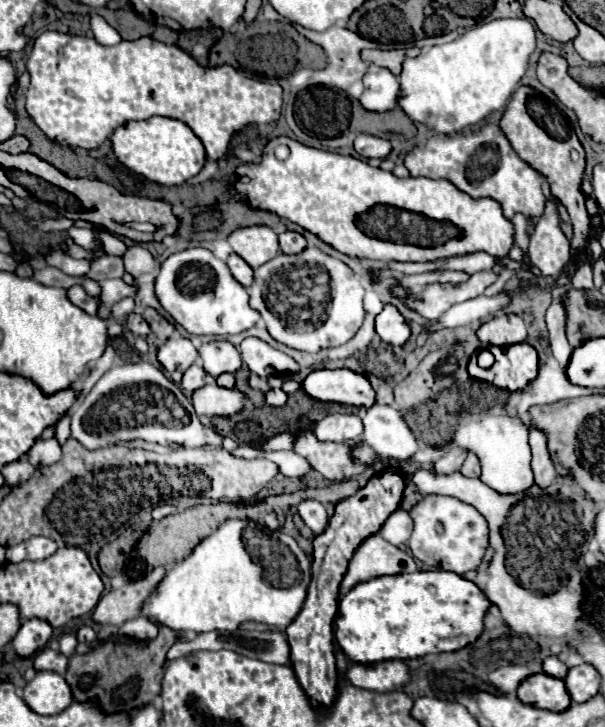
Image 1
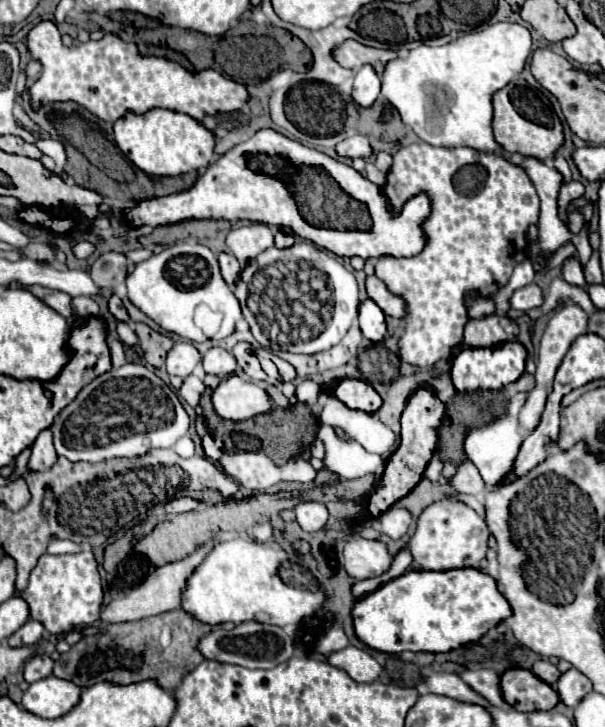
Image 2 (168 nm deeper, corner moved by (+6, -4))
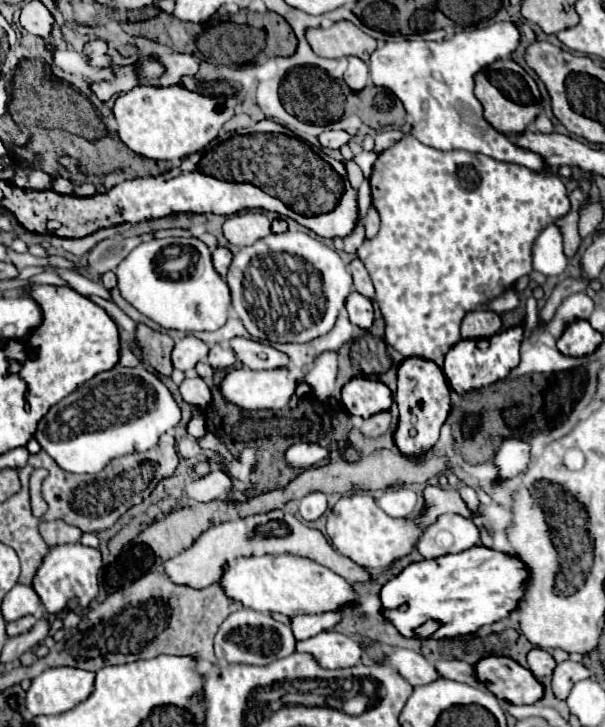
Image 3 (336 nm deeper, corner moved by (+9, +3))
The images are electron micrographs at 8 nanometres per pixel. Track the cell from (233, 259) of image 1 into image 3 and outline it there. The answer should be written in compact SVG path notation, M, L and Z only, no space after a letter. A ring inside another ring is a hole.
M217 247L215 251L213 251L213 267L215 267L215 271L221 275L221 277L225 277L227 275L227 269L229 269L229 265L231 265L231 251L229 249L225 249L225 247Z

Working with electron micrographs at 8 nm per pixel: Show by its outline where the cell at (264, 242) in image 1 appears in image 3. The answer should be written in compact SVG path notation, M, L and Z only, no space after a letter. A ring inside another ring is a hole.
M263 211L235 213L225 221L223 233L233 245L251 245L271 233L271 217Z

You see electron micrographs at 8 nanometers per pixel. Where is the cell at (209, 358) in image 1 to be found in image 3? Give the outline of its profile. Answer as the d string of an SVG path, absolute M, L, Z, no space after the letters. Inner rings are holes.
M215 345L215 347L211 347L211 351L209 351L209 365L211 365L213 369L227 369L227 367L231 367L235 361L237 361L237 357L235 357L235 353L233 353L231 349L221 349L219 345Z

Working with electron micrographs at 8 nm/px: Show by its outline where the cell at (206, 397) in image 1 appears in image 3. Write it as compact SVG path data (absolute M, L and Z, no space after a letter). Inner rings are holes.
M289 367L271 371L233 369L221 383L225 399L241 409L285 409L299 381L289 375Z

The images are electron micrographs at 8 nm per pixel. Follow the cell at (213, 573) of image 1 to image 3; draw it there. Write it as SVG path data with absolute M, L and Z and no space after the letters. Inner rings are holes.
M263 555L235 559L229 563L219 583L225 589L227 597L241 601L243 607L251 607L263 613L275 611L287 617L303 613L315 615L325 611L343 611L343 615L361 613L361 597L355 593L349 581L319 563L297 555Z

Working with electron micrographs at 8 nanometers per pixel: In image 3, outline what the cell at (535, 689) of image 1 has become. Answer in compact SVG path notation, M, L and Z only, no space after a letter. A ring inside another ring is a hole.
M485 657L477 661L475 675L499 699L513 705L531 705L543 697L543 685L533 673L509 657Z

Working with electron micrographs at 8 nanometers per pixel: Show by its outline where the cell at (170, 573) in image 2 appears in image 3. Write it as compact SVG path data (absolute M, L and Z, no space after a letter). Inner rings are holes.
M279 509L263 513L263 515L251 515L245 519L227 521L227 523L207 529L189 549L185 549L181 555L177 555L165 563L165 573L169 575L169 579L173 583L189 585L193 589L203 589L203 587L211 585L213 581L217 581L223 575L223 569L227 569L227 565L235 557L253 557L253 555L267 555L267 553L269 555L291 553L291 555L313 559L319 565L329 567L331 571L335 571L337 575L341 575L343 579L347 579L351 583L365 583L371 579L371 575L367 573L365 567L361 567L355 561L351 561L349 557L341 555L325 539L325 535L321 531L307 527L295 515L279 511Z

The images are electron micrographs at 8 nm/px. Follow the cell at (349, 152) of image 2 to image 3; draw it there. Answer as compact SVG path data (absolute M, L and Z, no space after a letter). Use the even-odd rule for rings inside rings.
M325 131L319 135L319 143L323 147L329 147L329 149L339 149L343 145L349 143L349 135L345 131Z

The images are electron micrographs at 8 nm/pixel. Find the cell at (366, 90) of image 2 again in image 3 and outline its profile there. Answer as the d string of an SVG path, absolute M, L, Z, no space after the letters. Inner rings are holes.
M347 57L347 61L349 61L349 67L347 67L343 79L353 91L361 91L369 81L367 63L363 63L359 57Z

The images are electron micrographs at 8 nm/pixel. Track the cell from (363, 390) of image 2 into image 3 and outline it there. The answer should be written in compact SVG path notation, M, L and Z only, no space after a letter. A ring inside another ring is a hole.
M365 377L351 379L341 391L341 399L351 415L359 415L363 419L387 411L393 405L391 389L379 379Z

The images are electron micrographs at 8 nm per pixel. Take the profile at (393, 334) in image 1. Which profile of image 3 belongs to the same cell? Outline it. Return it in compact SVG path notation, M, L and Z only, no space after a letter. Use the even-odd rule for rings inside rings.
M353 291L349 297L347 297L347 313L349 313L349 321L361 329L369 329L371 323L373 323L373 305L371 305L371 299L363 297L361 293Z

